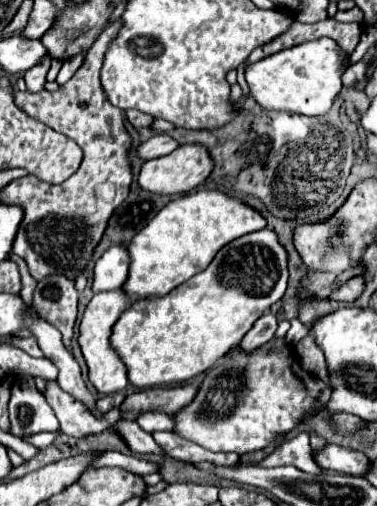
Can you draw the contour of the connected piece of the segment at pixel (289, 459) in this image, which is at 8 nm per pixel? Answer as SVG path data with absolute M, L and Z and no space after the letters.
M299 434L295 440L285 442L281 448L277 448L273 454L263 458L261 462L255 462L251 466L263 466L263 468L273 468L273 466L295 466L299 470L319 474L319 466L315 464L309 448L309 436Z

